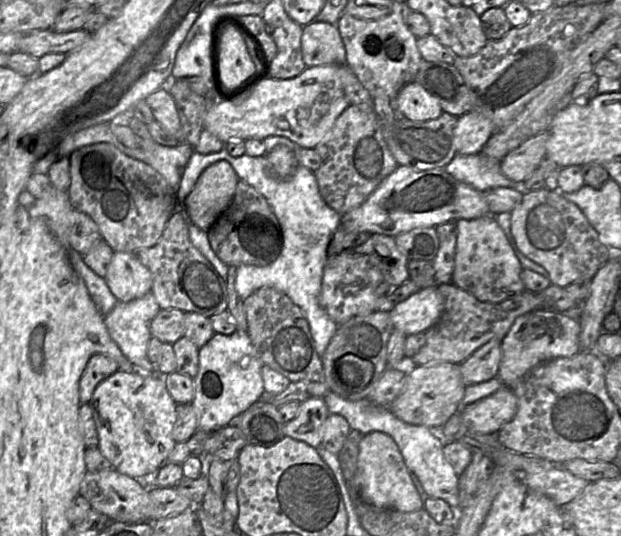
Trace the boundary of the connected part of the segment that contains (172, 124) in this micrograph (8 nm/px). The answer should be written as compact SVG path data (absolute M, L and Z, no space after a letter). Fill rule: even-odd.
M163 86L149 94L145 101L153 111L154 119L158 121L171 135L183 140L183 130L174 98Z

